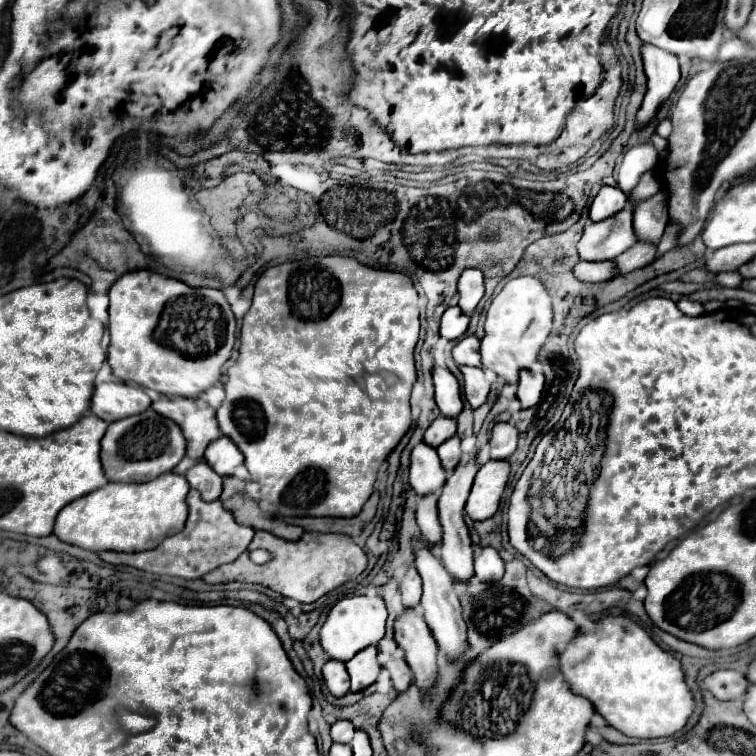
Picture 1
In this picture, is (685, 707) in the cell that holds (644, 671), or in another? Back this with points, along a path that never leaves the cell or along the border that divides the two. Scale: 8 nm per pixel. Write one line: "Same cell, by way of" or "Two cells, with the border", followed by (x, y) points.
Same cell, by way of (675, 693)

